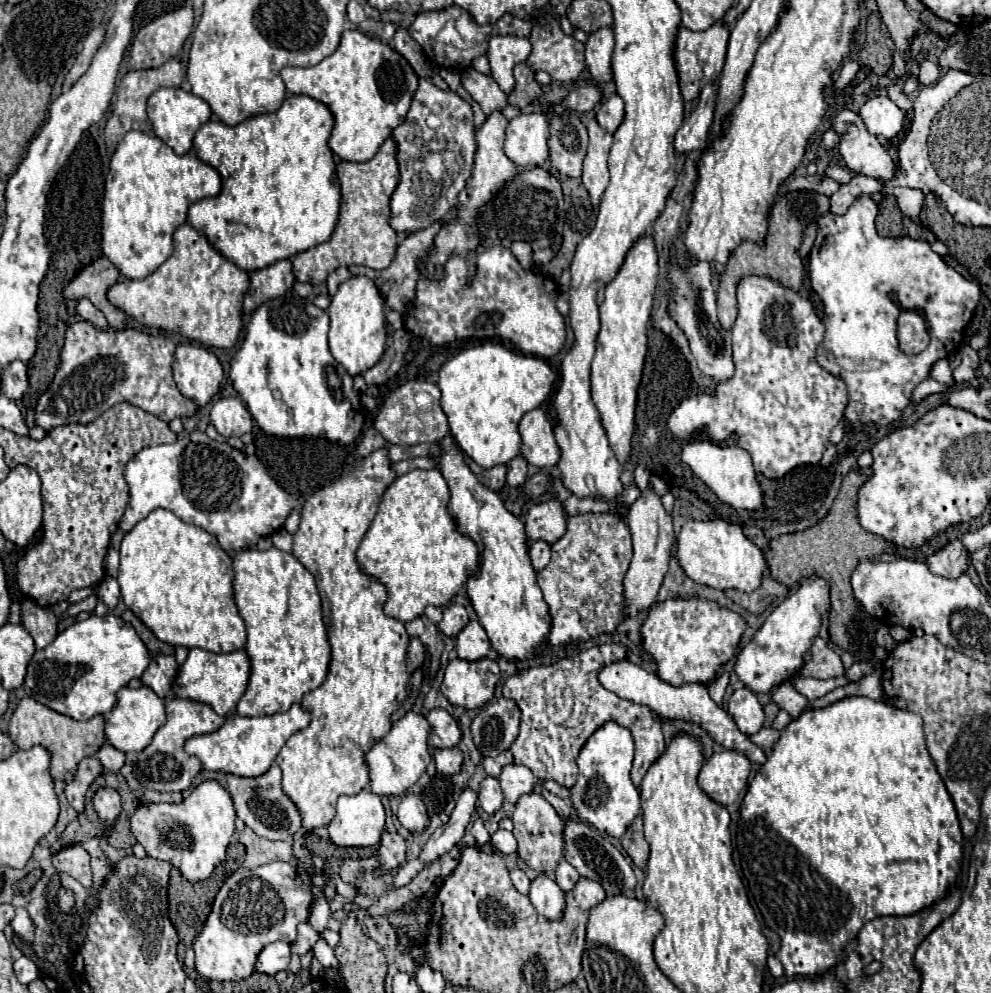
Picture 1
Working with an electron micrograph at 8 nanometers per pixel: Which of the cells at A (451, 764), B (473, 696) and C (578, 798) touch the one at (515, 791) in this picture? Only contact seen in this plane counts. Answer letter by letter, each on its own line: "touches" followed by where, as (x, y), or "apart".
A: apart
B: apart
C: apart

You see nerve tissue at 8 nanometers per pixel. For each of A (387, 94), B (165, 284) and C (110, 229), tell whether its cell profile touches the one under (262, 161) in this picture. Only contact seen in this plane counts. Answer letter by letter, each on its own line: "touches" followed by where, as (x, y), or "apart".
A: touches (329, 110)
B: touches (215, 249)
C: touches (208, 196)

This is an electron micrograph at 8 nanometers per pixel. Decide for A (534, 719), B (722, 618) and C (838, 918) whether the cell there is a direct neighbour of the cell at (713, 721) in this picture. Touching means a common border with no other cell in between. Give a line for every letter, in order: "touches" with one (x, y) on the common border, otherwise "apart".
A: touches (617, 694)
B: touches (677, 685)
C: touches (764, 760)

